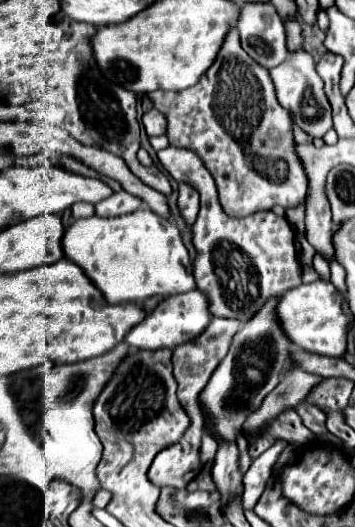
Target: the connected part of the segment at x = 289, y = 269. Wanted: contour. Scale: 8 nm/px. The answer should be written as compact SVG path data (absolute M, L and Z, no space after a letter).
M169 146L159 150L157 158L175 180L191 182L201 196L201 210L193 224L193 246L197 250L193 274L199 290L211 304L213 316L247 324L269 298L281 296L281 292L301 284L301 264L297 262L293 246L295 230L285 218L277 218L273 212L257 212L241 220L229 218L217 200L213 176L195 152Z

